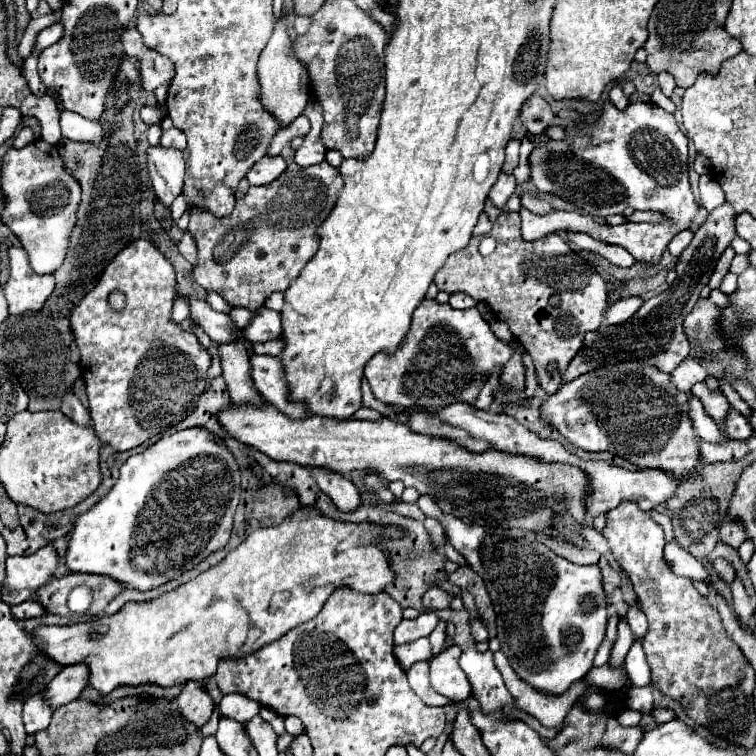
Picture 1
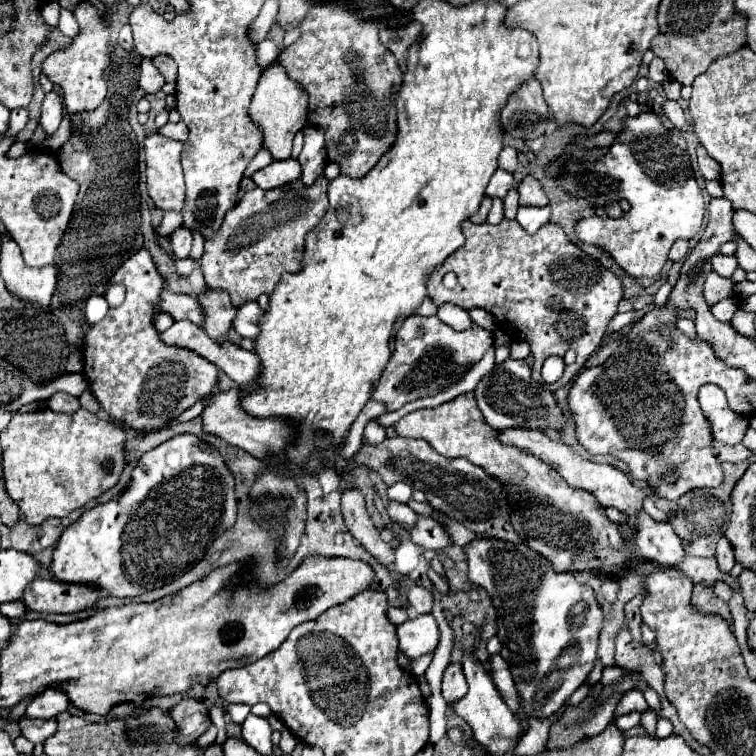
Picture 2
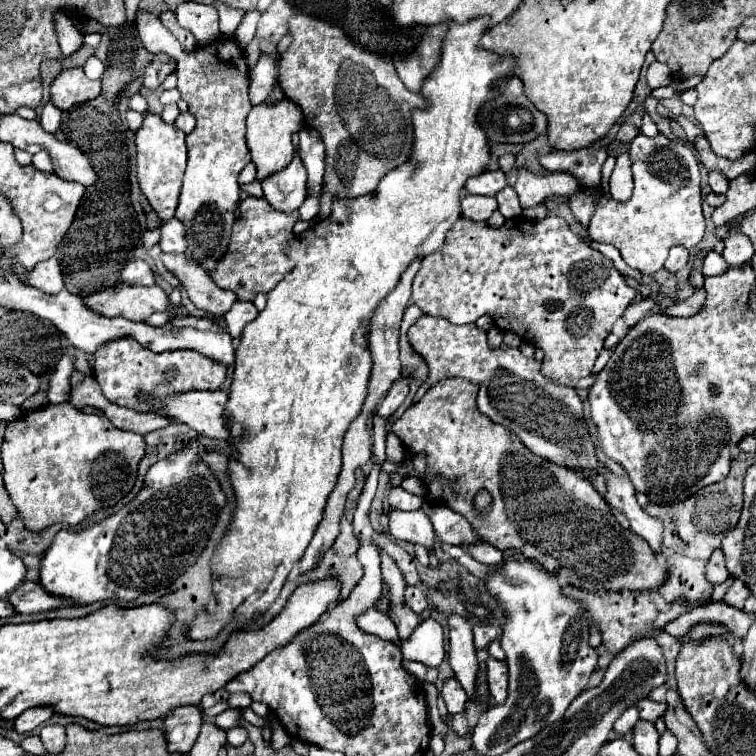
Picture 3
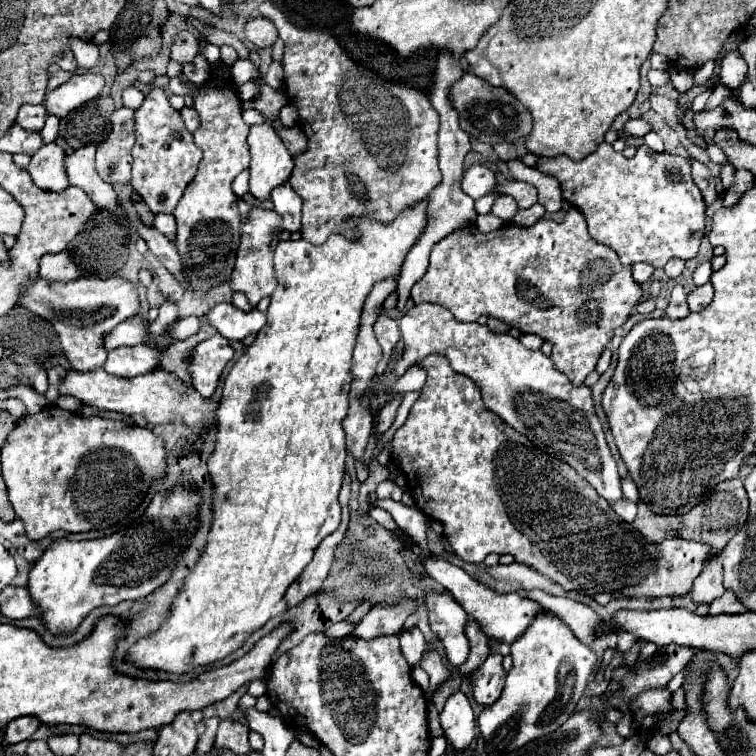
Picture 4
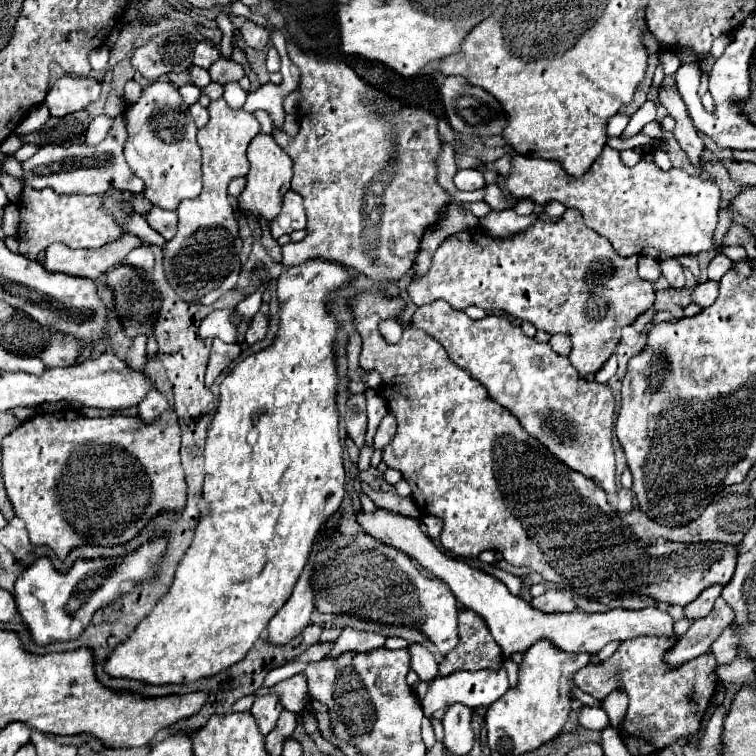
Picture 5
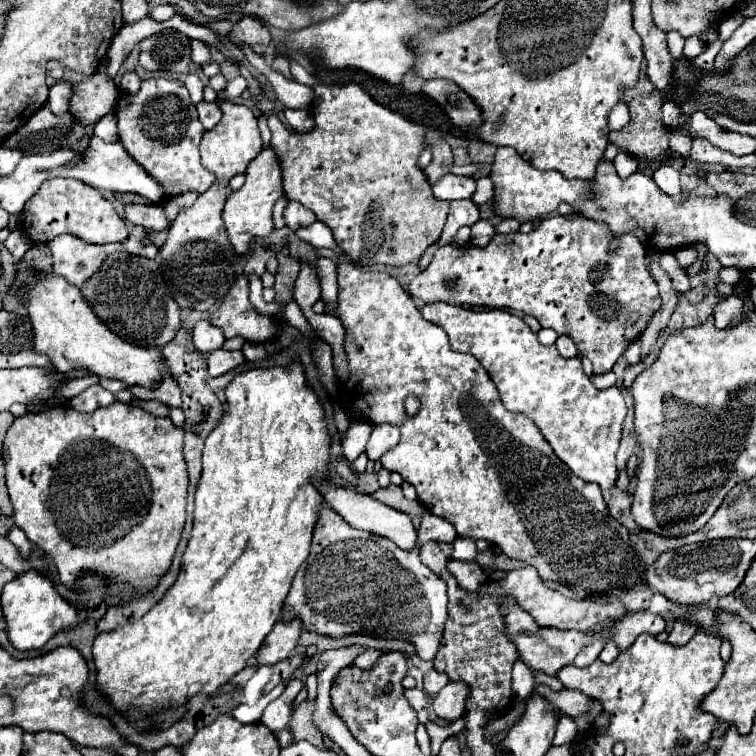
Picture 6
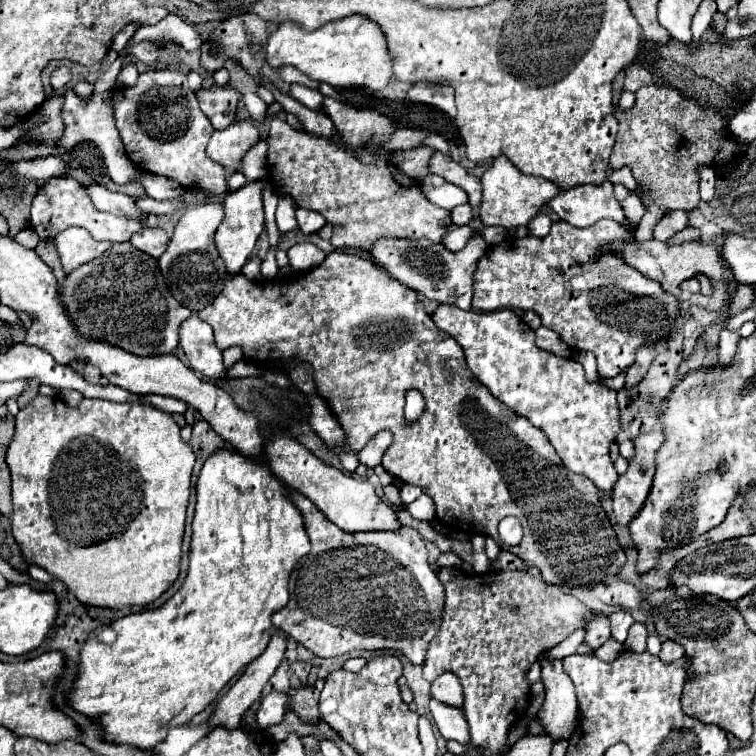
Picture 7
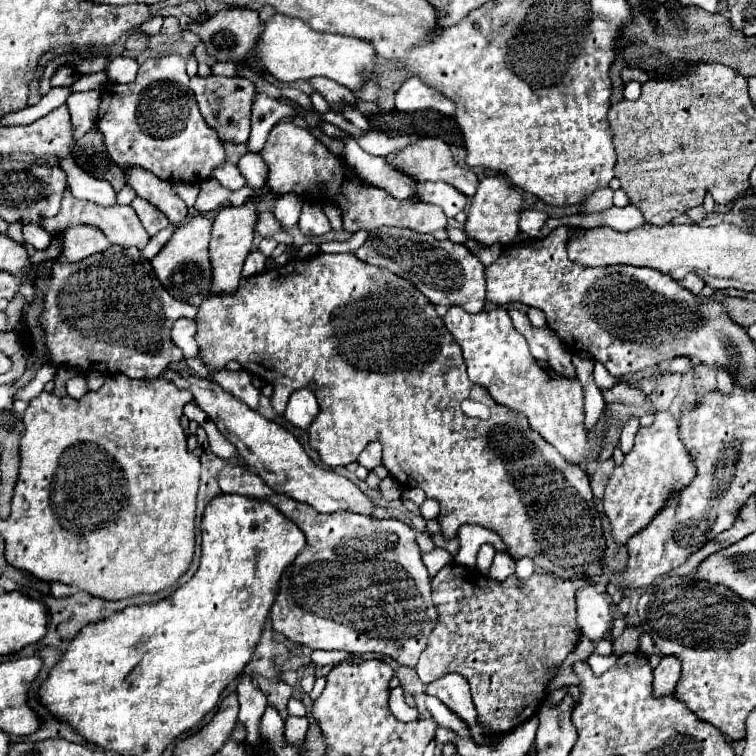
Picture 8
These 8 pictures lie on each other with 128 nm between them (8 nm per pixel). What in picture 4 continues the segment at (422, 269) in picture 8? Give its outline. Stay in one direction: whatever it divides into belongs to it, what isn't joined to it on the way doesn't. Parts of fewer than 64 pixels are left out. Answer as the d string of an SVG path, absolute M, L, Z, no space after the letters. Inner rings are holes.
M534 204L532 208L518 210L518 212L514 214L514 218L512 218L512 224L518 224L518 226L532 226L532 224L536 224L542 216L544 216L544 206Z

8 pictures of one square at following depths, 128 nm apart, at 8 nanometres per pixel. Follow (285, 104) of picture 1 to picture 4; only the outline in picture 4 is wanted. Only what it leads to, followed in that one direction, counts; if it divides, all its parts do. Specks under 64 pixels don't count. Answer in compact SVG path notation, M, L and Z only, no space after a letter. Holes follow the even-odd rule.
M288 104L288 106L282 108L280 118L282 118L282 122L288 124L288 126L296 126L296 124L298 124L298 112L296 112L296 108L294 108L292 104ZM270 124L252 126L248 134L250 144L250 194L258 200L270 200L270 192L290 178L294 160L280 140L280 136L270 128Z

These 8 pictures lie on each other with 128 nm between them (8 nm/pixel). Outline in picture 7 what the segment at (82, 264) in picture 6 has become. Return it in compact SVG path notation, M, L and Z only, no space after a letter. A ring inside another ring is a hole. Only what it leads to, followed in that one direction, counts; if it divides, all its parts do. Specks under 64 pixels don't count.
M68 228L64 232L60 232L54 238L58 252L60 252L60 260L64 266L64 272L72 272L74 268L94 260L96 256L100 256L102 252L106 252L112 244L110 242L98 242L90 236L90 232L86 232L84 228Z

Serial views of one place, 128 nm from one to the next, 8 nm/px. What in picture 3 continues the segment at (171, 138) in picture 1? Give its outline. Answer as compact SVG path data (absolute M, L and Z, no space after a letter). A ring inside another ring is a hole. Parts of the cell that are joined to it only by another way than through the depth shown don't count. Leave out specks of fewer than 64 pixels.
M184 112L184 114L180 114L178 118L176 118L176 128L180 128L180 130L184 130L186 134L190 134L192 130L194 130L194 126L196 126L196 120L194 120L194 116L190 114L190 112Z

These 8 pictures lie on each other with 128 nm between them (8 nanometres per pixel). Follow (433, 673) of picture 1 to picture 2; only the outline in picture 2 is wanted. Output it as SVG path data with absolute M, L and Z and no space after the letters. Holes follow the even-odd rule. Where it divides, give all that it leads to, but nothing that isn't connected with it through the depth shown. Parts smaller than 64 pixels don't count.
M450 664L444 672L442 680L442 696L448 704L454 704L454 700L460 700L466 694L466 680L462 674L460 664Z

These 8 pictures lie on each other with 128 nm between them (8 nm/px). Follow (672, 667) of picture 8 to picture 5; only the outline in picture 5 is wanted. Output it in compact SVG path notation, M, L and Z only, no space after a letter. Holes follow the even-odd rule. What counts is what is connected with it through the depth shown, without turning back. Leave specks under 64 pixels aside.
M720 586L706 588L694 602L690 602L688 606L684 606L684 618L698 620L702 616L708 616L710 614L710 608L714 606L714 600L720 596L720 592L722 592Z

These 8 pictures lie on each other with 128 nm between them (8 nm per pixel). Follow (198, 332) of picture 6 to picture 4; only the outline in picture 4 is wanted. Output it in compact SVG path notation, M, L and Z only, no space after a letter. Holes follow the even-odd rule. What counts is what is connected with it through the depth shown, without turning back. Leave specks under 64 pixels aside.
M220 304L208 312L208 322L228 340L244 340L248 334L258 332L264 326L266 314L256 308L246 314L234 304Z

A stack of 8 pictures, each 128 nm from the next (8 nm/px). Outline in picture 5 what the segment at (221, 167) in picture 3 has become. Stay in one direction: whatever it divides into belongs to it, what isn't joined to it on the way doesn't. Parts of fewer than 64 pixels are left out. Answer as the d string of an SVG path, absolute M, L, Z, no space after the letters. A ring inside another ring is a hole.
M214 100L208 106L210 122L198 130L198 146L202 148L202 172L204 190L192 200L184 200L178 214L178 232L166 242L164 270L170 286L176 294L190 304L214 304L224 292L232 290L240 276L240 248L238 220L234 218L234 208L228 202L228 184L236 176L246 176L248 160L246 148L250 140L260 132L260 124L254 114L238 108L230 108L226 100Z

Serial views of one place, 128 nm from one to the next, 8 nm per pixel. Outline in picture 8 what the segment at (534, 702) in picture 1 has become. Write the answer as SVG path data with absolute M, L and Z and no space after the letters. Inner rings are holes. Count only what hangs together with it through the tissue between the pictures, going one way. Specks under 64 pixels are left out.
M428 696L428 698L426 698L426 708L428 708L428 712L432 714L432 718L438 722L438 726L450 728L450 730L454 730L454 732L460 734L460 736L470 736L468 726L466 726L446 704L442 704L438 698Z

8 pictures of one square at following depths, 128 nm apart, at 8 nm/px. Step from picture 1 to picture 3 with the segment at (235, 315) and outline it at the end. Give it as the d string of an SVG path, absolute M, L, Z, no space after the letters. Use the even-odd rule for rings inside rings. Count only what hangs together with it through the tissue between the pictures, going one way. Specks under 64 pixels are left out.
M168 252L162 254L162 262L166 270L170 270L178 282L188 292L188 298L194 302L196 308L202 308L212 314L212 318L222 318L226 310L234 304L236 296L230 290L222 290L210 280L206 270L198 266L194 260L186 258L186 254L170 256Z

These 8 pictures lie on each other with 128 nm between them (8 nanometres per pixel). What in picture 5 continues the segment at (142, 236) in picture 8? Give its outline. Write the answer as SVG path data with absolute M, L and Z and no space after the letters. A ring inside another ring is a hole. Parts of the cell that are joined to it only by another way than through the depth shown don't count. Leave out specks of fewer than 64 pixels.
M24 186L22 198L20 198L20 228L18 228L18 240L20 240L20 254L36 260L36 256L48 248L52 242L64 242L70 248L100 248L116 238L120 238L124 232L118 228L118 220L102 208L102 196L100 194L70 194L60 196L52 188L34 190L30 186Z

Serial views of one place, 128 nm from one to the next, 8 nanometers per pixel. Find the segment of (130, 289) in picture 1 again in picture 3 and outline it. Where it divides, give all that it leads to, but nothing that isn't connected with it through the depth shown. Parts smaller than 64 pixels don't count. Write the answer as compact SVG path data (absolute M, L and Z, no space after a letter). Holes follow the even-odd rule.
M130 260L122 270L122 280L126 280L132 286L152 286L154 272L144 260ZM122 338L108 342L96 350L94 376L104 392L104 396L124 408L138 412L150 412L150 404L140 398L140 394L150 394L156 400L188 390L218 390L226 378L226 364L210 360L208 356L198 356L196 352L160 352L154 354L142 348L132 338Z

